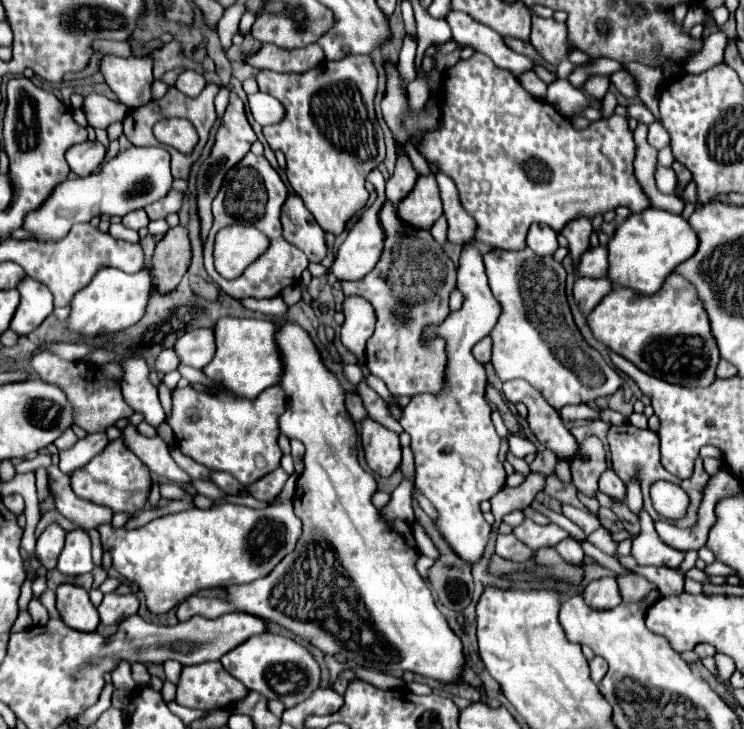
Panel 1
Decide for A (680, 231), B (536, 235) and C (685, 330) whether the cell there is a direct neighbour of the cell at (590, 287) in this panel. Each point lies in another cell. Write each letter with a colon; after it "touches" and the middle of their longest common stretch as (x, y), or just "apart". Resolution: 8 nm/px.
A: touches (611, 280)
B: apart
C: touches (600, 301)

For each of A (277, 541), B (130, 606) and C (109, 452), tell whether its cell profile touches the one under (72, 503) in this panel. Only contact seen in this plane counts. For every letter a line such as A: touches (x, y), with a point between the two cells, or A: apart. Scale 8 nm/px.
A: touches (103, 523)
B: apart
C: touches (86, 499)

